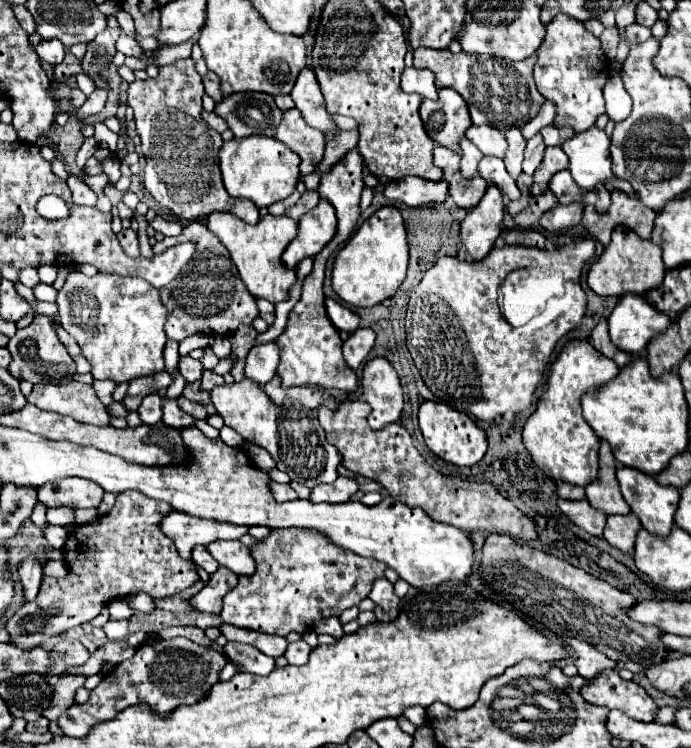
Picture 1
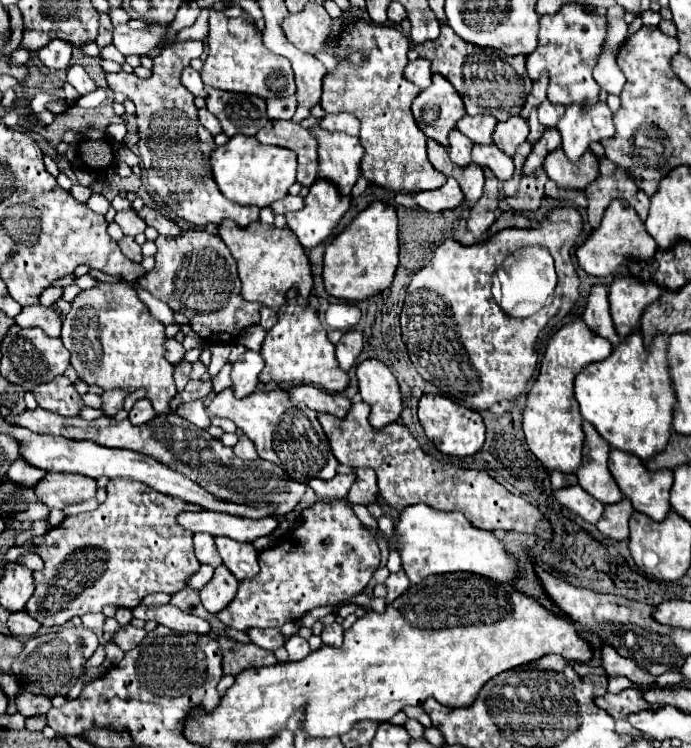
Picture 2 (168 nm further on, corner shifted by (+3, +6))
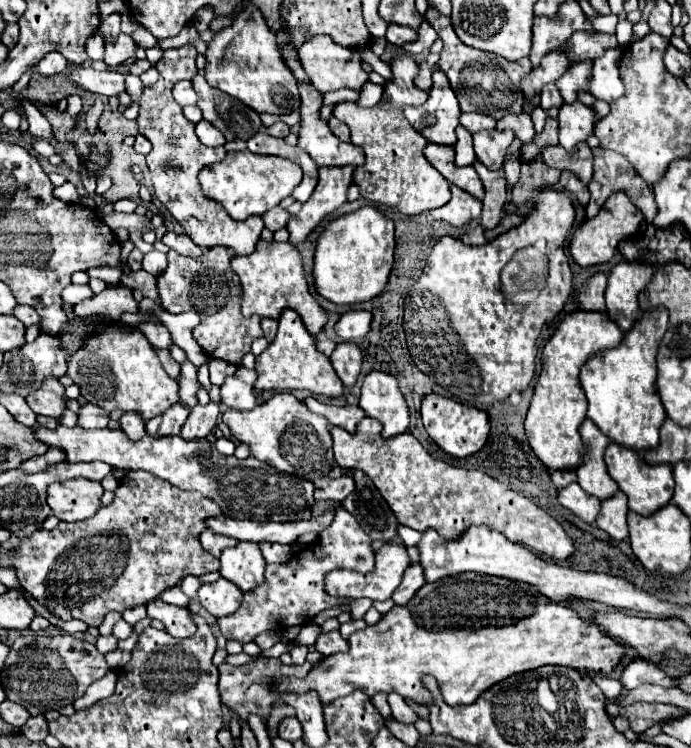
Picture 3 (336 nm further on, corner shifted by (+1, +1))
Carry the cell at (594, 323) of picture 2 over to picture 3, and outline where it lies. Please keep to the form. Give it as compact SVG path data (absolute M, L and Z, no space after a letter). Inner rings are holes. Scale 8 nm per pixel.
M596 274L590 280L586 280L586 284L580 290L580 306L588 312L606 312L604 306L604 290L606 290L608 278L606 274Z

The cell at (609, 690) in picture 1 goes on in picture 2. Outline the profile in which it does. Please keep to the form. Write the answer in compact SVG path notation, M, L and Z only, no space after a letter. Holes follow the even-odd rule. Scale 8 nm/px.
M630 687L624 689L618 695L606 693L602 697L596 699L596 705L600 709L604 709L608 715L612 715L614 719L626 719L632 713L638 713L640 709L652 709L652 705L648 705L642 697L640 697L640 689Z

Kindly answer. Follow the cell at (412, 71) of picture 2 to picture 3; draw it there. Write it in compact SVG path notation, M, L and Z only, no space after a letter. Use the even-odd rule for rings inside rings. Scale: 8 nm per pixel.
M429 54L426 62L422 62L420 64L420 74L416 76L416 86L420 88L420 90L428 90L432 87L432 73L433 67L436 65L440 58L439 54Z

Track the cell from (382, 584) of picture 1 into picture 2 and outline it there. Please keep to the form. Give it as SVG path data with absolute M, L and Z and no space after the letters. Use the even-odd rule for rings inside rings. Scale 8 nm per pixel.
M400 569L398 573L392 573L392 575L388 577L388 581L386 581L386 587L388 587L388 597L386 597L386 601L392 603L396 597L400 597L400 595L408 589L408 585L410 585L410 581L408 581L404 569Z

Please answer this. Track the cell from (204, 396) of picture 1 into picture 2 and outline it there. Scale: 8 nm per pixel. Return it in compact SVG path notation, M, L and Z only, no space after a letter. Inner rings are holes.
M180 361L178 365L174 365L174 381L176 381L176 389L184 389L186 383L190 381L190 369L192 365L186 361Z

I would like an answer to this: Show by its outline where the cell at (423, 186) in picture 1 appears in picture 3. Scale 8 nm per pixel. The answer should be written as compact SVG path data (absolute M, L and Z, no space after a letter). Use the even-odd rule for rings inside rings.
M450 184L450 190L452 190L450 202L444 204L442 208L430 210L434 220L442 220L442 222L448 222L452 226L462 226L462 224L466 224L466 222L470 222L470 220L480 216L480 210L482 210L482 202L480 200L476 200L474 196L462 192L454 184Z

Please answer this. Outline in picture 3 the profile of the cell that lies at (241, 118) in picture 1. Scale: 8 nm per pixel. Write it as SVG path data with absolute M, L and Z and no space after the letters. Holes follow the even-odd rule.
M196 74L192 82L198 90L198 108L202 110L204 120L222 130L228 142L248 140L256 132L260 132L262 120L256 110L250 110L236 98L222 94L220 90L202 82L202 74Z

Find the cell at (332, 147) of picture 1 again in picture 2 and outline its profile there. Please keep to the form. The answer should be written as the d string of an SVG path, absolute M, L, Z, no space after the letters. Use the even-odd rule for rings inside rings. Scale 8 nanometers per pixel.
M336 113L336 115L324 115L320 121L320 127L326 131L342 131L348 135L358 135L358 121L350 113Z

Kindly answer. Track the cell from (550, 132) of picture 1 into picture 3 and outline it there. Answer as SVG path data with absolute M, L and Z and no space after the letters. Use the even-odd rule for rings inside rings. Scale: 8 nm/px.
M548 84L542 88L542 94L540 94L540 108L542 110L550 110L550 108L560 108L564 102L562 102L562 96L558 92L558 88L554 84Z

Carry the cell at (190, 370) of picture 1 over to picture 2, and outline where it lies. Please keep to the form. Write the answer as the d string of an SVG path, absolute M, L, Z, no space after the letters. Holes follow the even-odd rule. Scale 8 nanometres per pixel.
M166 337L166 341L164 341L164 349L166 349L166 353L164 353L164 357L170 361L170 363L180 363L182 361L182 355L184 355L184 347L182 347L182 343L178 343L174 337Z

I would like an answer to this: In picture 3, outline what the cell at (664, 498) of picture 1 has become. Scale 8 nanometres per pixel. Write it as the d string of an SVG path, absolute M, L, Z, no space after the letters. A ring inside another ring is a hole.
M610 444L606 448L606 466L608 466L608 474L612 476L612 480L620 486L620 490L628 496L628 508L636 514L642 516L652 516L656 510L664 508L670 498L672 498L672 490L674 490L674 478L672 478L672 466L648 466L638 452L628 450L624 446L616 446Z

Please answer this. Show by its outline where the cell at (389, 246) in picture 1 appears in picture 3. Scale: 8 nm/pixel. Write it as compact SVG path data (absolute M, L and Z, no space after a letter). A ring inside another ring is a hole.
M364 206L324 226L314 254L318 294L334 304L360 304L376 298L388 284L394 262L394 222L374 206Z

